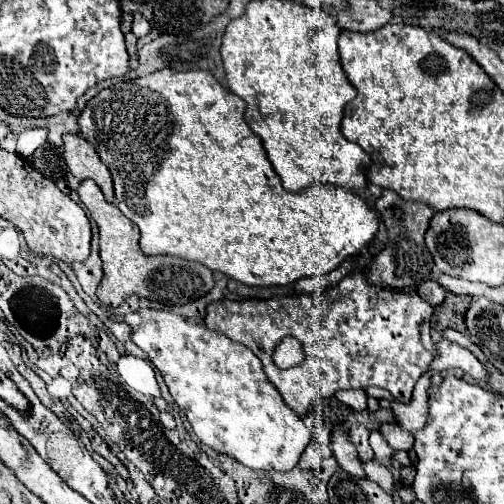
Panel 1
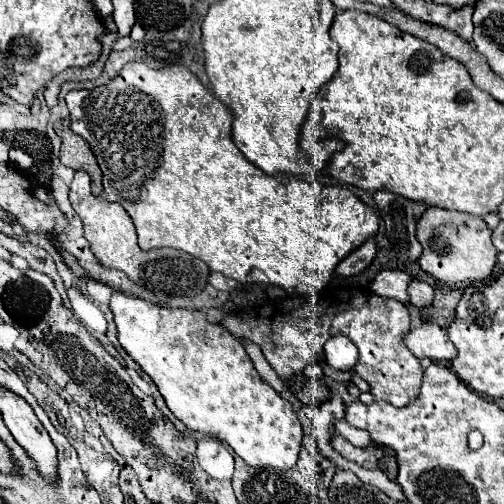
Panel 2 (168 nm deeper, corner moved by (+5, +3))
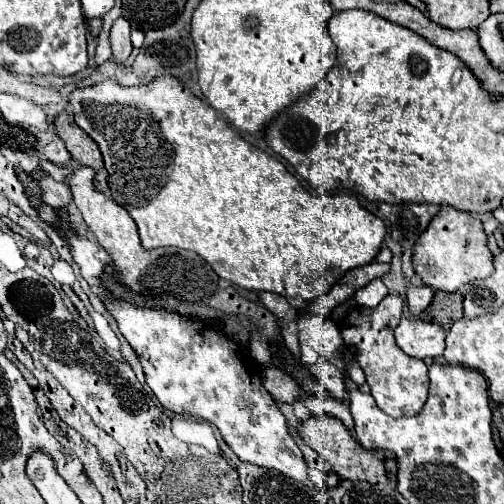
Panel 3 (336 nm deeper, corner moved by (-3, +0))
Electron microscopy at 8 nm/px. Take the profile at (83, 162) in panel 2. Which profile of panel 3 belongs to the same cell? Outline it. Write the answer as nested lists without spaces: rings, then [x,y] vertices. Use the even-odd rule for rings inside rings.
[[[60,113],[54,119],[54,127],[56,133],[62,137],[62,141],[66,143],[68,153],[72,155],[72,159],[76,159],[80,165],[84,167],[92,167],[96,171],[94,177],[94,185],[98,191],[108,193],[108,181],[106,181],[106,169],[102,163],[102,155],[100,149],[96,145],[94,139],[88,137],[86,131],[82,131],[76,123],[74,123],[74,115],[72,113]]]

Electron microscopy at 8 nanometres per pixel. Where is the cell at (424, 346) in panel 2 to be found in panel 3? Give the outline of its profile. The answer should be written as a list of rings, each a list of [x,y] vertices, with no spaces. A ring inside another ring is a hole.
[[[400,319],[394,329],[396,345],[414,359],[440,357],[444,351],[446,331],[438,323],[420,321],[420,319]]]

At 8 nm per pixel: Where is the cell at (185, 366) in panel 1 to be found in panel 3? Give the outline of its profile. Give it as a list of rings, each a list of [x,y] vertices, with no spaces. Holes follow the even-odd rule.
[[[64,231],[62,239],[68,245],[74,263],[80,267],[80,275],[90,283],[92,291],[104,301],[106,309],[118,321],[120,333],[132,345],[144,367],[148,387],[154,391],[164,409],[180,415],[202,417],[214,423],[226,445],[240,461],[276,469],[282,475],[310,485],[308,467],[288,433],[284,415],[262,385],[260,373],[246,367],[234,341],[226,339],[218,331],[204,331],[198,323],[176,313],[168,313],[164,309],[142,309],[114,299],[100,283],[104,265],[96,259],[98,245],[76,231]]]

